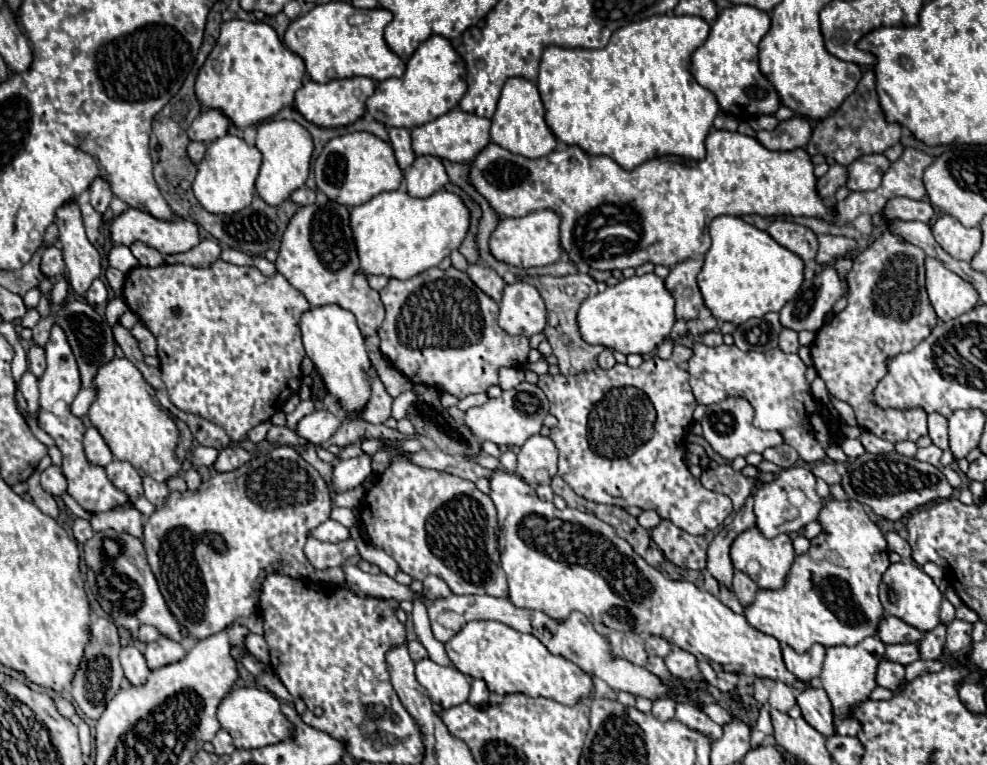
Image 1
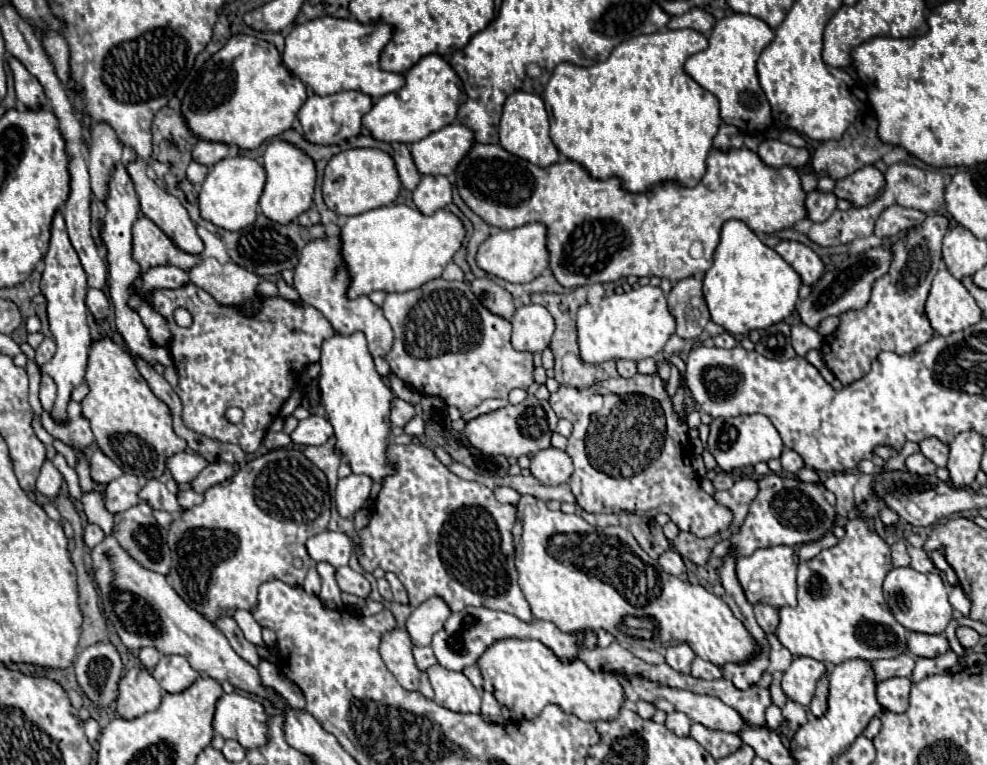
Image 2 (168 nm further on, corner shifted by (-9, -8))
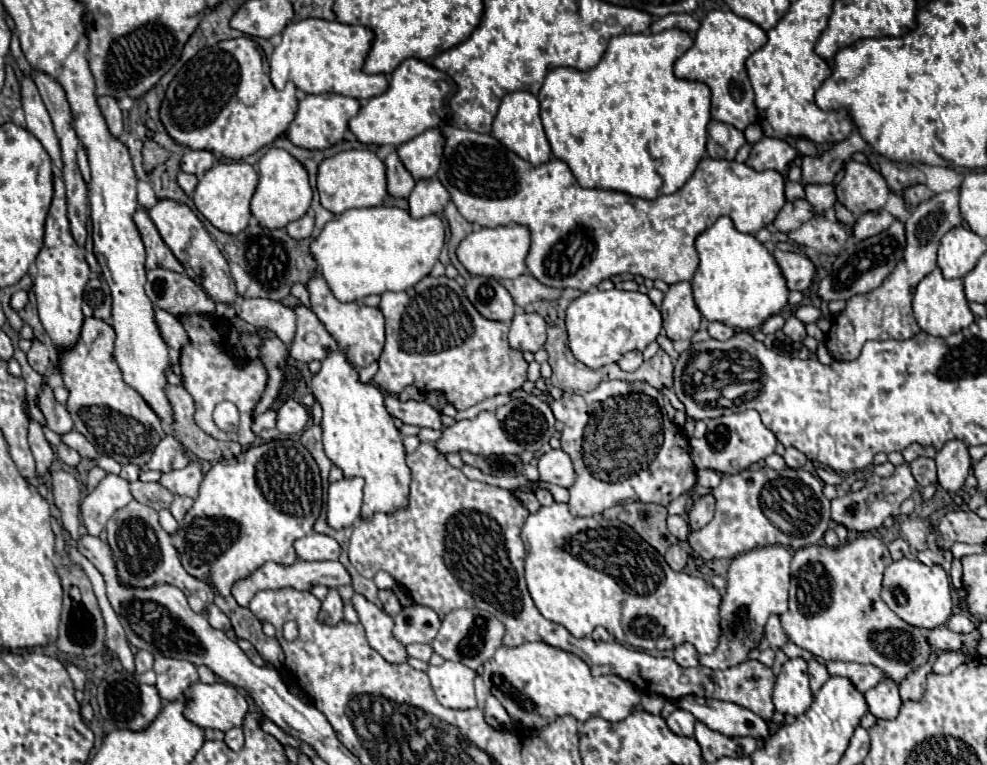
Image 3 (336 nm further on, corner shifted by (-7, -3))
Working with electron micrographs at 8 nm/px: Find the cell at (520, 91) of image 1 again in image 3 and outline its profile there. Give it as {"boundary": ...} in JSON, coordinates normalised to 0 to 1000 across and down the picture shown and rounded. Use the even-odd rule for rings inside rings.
{"boundary":[[[520,119],[508,129],[506,145],[499,158],[499,176],[516,197],[524,200],[528,208],[536,210],[542,218],[558,208],[558,192],[556,192],[556,184],[552,179],[552,171],[546,156],[546,132],[536,119]]]}

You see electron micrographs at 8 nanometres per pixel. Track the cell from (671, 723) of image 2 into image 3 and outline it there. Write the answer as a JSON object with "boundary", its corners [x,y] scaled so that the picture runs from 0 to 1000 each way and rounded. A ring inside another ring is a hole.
{"boundary":[[[686,927],[686,929],[682,929],[674,942],[676,942],[678,953],[680,953],[684,961],[690,961],[690,963],[702,963],[702,948],[704,948],[706,940],[704,940],[698,929]]]}

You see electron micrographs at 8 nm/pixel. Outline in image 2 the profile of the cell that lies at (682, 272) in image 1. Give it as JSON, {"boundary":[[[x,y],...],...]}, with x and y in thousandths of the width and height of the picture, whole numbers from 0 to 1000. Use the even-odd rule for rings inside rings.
{"boundary":[[[698,361],[688,366],[678,382],[676,392],[678,405],[686,418],[684,437],[690,442],[708,442],[714,424],[720,418],[710,379],[710,363]]]}

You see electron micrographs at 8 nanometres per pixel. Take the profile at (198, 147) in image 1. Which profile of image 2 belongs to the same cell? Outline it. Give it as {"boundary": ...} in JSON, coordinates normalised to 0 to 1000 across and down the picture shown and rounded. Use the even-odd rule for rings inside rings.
{"boundary":[[[194,212],[191,220],[189,220],[189,233],[196,238],[196,241],[204,241],[210,230],[210,217],[208,214],[202,214],[202,212]]]}

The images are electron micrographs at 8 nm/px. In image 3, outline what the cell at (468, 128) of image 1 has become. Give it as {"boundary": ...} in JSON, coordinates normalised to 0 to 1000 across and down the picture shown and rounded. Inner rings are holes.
{"boundary":[[[435,169],[420,182],[404,190],[400,197],[410,216],[410,221],[418,229],[420,237],[437,234],[443,226],[447,210],[447,192],[451,182],[447,182],[445,169]]]}

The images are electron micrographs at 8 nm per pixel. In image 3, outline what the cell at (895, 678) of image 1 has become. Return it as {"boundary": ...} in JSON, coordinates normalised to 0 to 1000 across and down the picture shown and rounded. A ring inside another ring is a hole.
{"boundary":[[[895,888],[884,901],[880,901],[876,906],[876,916],[880,932],[884,932],[889,940],[907,940],[915,922],[909,903],[909,893],[901,893],[901,888]]]}

